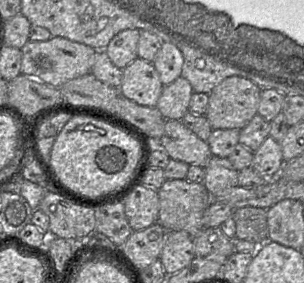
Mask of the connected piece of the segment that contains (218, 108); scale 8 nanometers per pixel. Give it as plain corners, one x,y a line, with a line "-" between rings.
231,76
212,89
205,116
214,129
244,128
258,114
261,90
247,78

